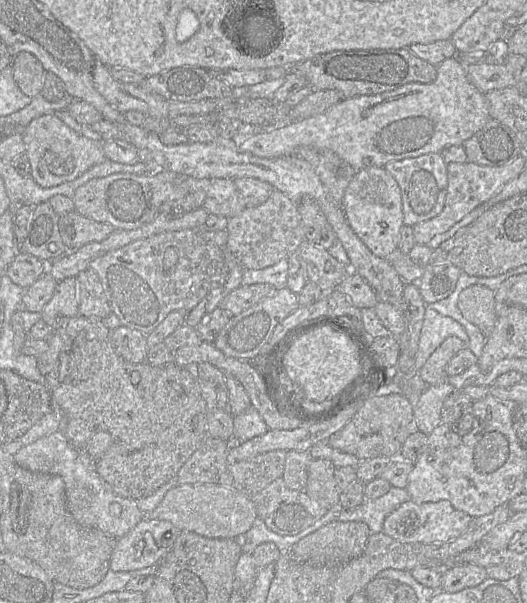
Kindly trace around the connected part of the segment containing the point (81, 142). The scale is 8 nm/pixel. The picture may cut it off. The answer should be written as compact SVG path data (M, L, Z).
M54 114L33 119L22 130L22 136L31 165L31 177L43 188L73 181L106 159L101 144L78 134Z

